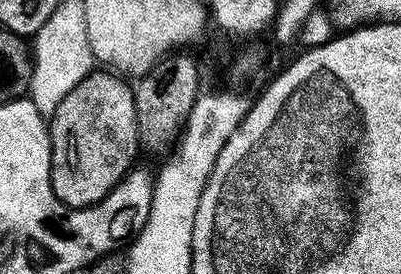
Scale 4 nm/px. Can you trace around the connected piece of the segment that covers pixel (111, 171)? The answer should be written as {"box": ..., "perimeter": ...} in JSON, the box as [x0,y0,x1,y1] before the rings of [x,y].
{"box":[48,72,140,208],"perimeter":[[[91,72],[84,80],[80,80],[80,84],[76,84],[76,88],[72,88],[72,92],[68,92],[64,100],[60,100],[60,104],[48,118],[50,183],[55,196],[68,208],[91,206],[104,200],[104,196],[108,196],[108,192],[112,192],[112,188],[116,188],[116,184],[122,181],[127,171],[135,165],[134,157],[138,150],[140,151],[136,104],[131,83],[126,83],[125,77],[112,72],[98,73]]]}

